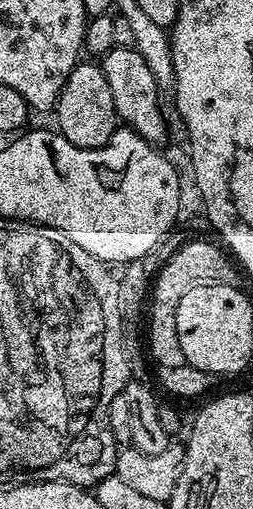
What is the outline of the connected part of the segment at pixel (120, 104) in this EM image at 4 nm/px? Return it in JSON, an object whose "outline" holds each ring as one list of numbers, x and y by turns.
{"outline":[[114,45,113,49,107,51,99,61,103,75,107,75,107,83,111,86,118,118,143,139,161,143,165,137,165,113,161,110,162,90,157,87,157,80,147,59,143,59,143,55,139,55,137,49,125,45]]}

